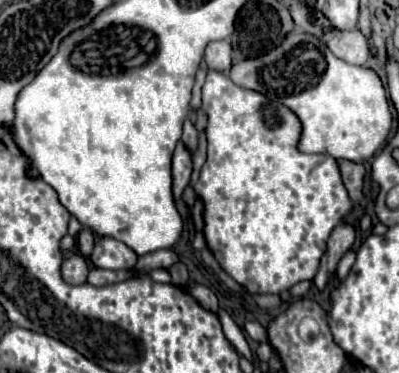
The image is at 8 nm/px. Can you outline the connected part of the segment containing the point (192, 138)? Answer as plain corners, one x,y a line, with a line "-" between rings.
190,120
184,122
184,132
182,132
182,142
184,146
194,154
196,148
198,148
198,130
192,126

